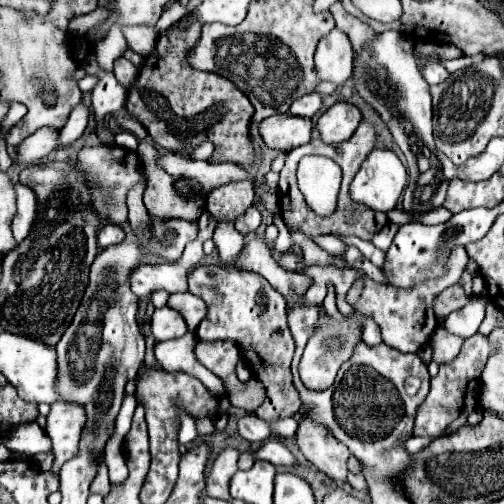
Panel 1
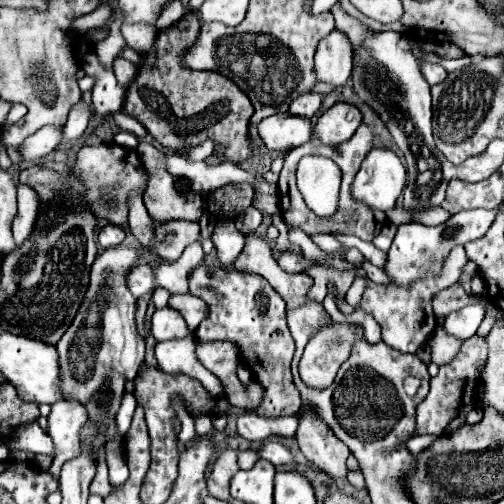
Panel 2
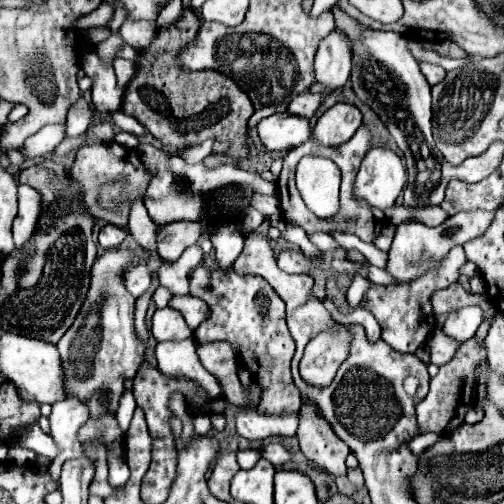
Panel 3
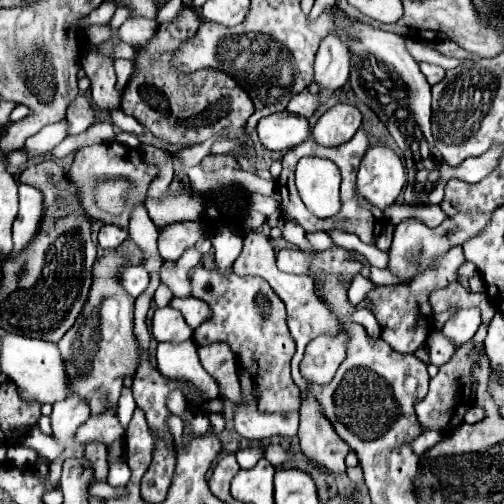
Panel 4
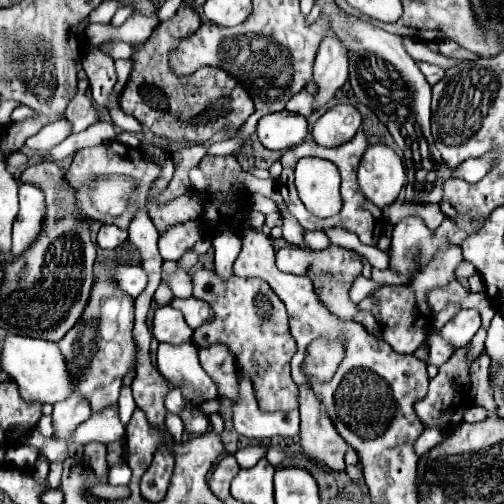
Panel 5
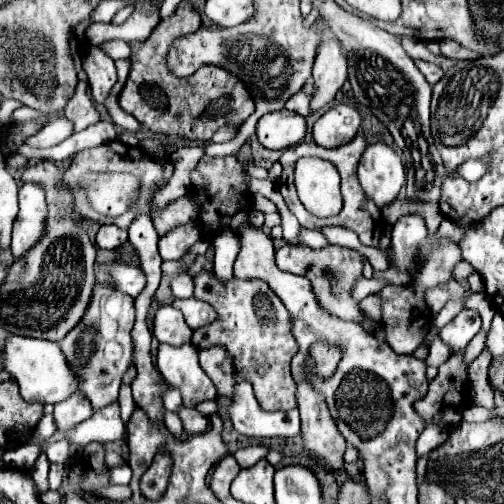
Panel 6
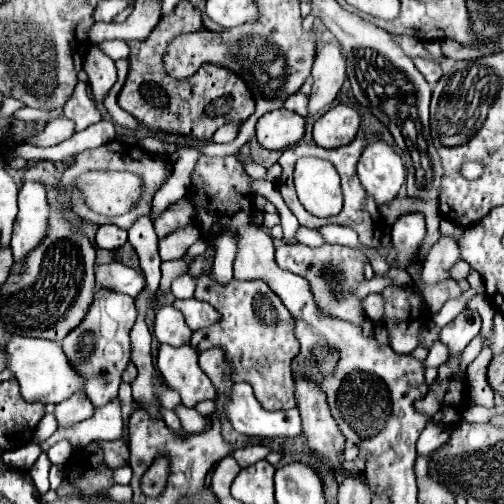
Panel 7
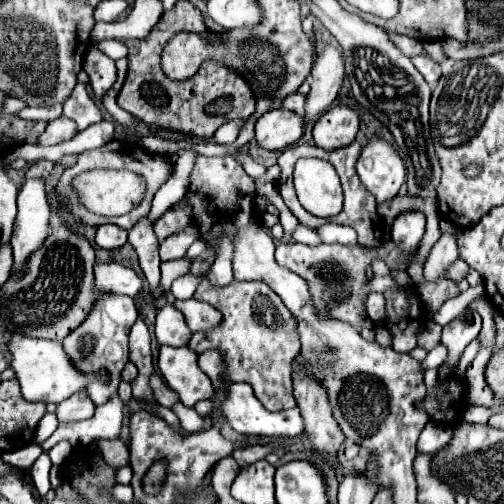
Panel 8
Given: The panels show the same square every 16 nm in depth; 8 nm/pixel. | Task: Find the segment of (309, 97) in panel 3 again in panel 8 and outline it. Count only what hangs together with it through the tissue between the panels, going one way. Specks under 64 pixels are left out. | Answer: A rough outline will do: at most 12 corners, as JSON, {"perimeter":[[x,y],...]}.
{"perimeter":[[288,94],[282,108],[304,116],[304,96]]}

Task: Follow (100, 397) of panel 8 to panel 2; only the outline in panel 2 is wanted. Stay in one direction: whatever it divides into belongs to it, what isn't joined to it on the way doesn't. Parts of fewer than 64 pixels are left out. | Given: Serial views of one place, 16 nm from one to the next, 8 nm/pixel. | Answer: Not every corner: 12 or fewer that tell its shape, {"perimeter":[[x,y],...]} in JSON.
{"perimeter":[[120,244],[56,344],[64,398],[114,418],[144,362]]}

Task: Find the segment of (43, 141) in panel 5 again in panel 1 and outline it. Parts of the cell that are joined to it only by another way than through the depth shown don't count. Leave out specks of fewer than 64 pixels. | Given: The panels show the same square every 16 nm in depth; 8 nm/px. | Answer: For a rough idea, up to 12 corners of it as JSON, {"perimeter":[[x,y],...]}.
{"perimeter":[[40,128],[16,150],[20,164],[46,158],[58,144],[60,128]]}

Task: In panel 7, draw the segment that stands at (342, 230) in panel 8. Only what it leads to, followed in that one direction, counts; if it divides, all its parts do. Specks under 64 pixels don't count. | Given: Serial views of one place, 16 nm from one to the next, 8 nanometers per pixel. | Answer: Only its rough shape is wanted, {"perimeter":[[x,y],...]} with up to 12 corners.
{"perimeter":[[326,224],[318,228],[324,242],[358,246],[362,246],[356,232],[348,226]]}

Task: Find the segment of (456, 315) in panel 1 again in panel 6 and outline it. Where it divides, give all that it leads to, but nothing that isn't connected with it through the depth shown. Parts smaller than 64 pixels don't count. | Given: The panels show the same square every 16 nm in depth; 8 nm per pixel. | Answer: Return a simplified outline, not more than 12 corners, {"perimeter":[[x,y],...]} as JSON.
{"perimeter":[[462,310],[440,330],[452,356],[480,330],[480,314]]}

